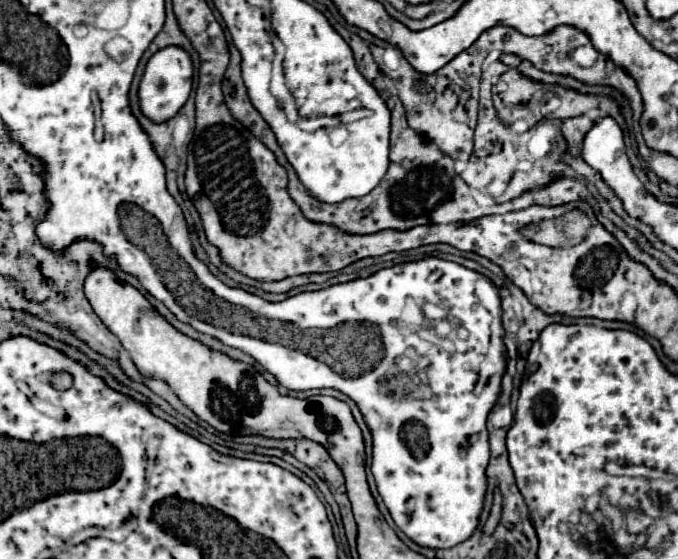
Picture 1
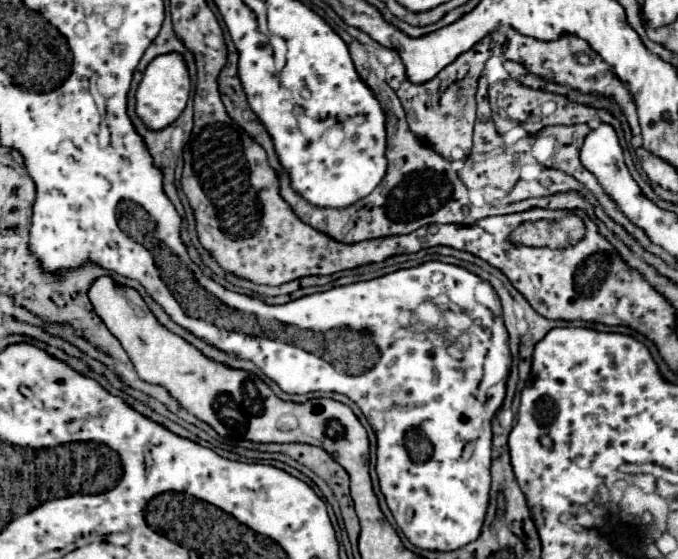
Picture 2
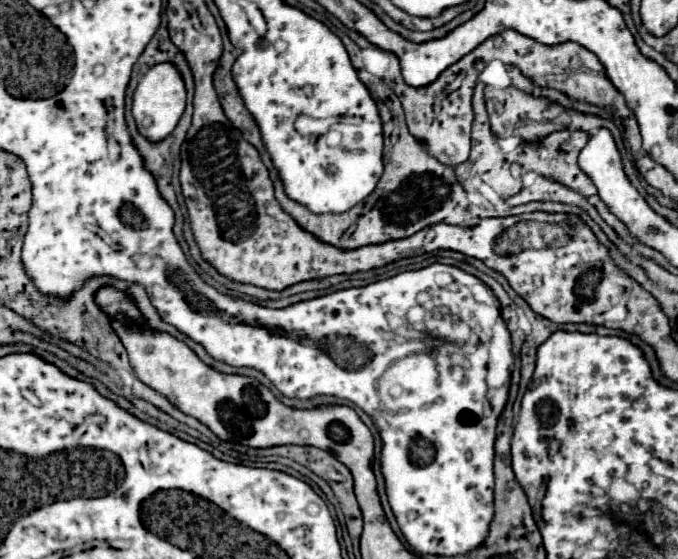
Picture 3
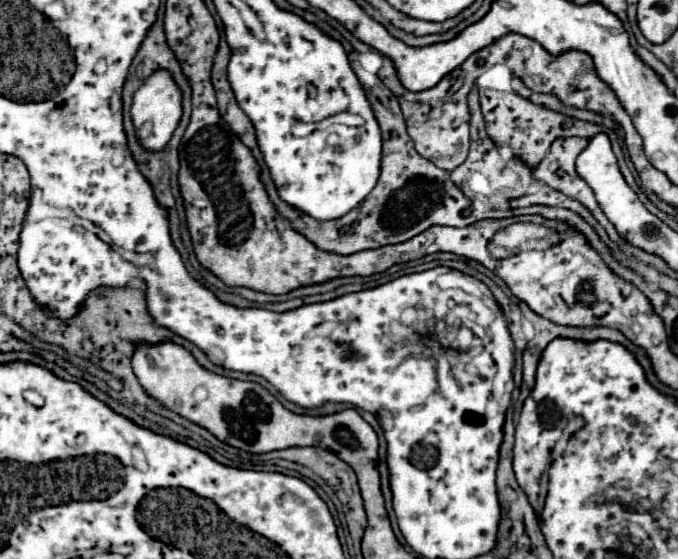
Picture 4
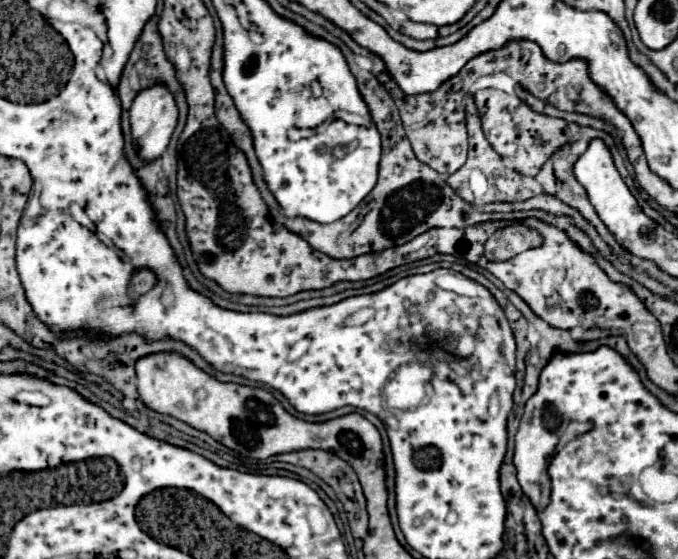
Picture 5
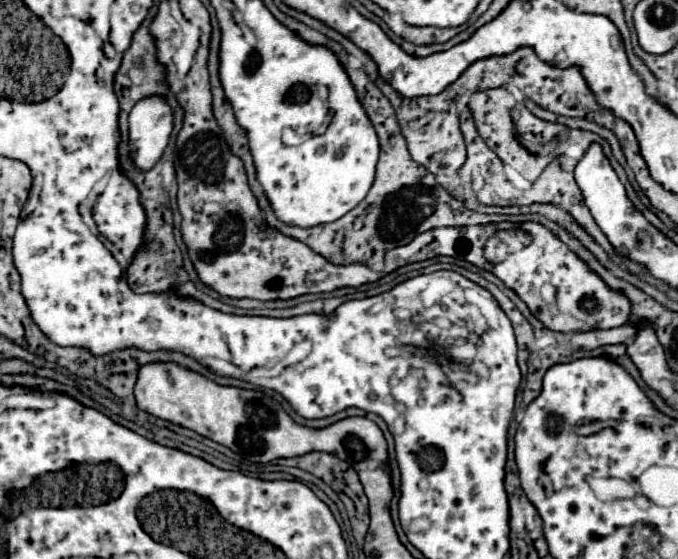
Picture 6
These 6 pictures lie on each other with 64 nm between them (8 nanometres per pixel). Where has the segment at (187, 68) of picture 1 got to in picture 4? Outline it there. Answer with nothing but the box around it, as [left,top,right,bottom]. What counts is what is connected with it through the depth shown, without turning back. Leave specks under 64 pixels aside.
[130,72,182,152]

